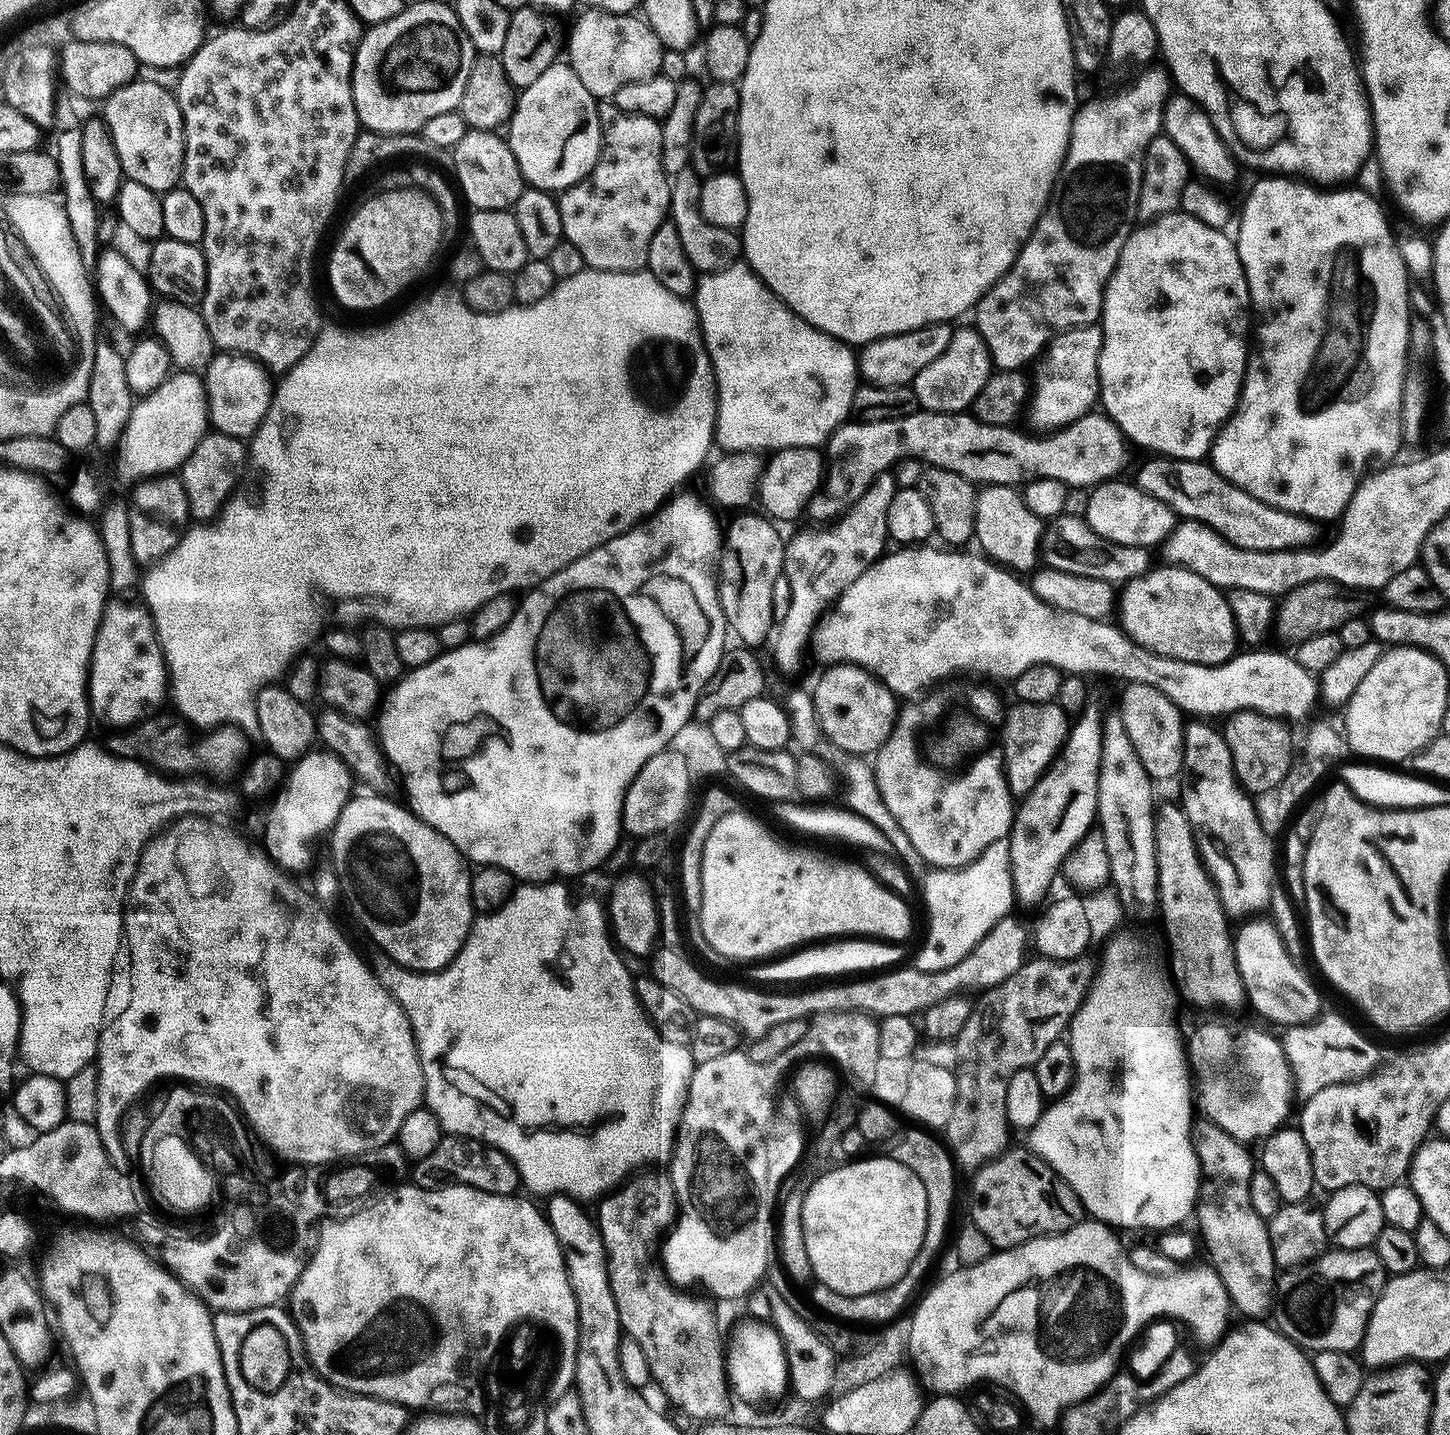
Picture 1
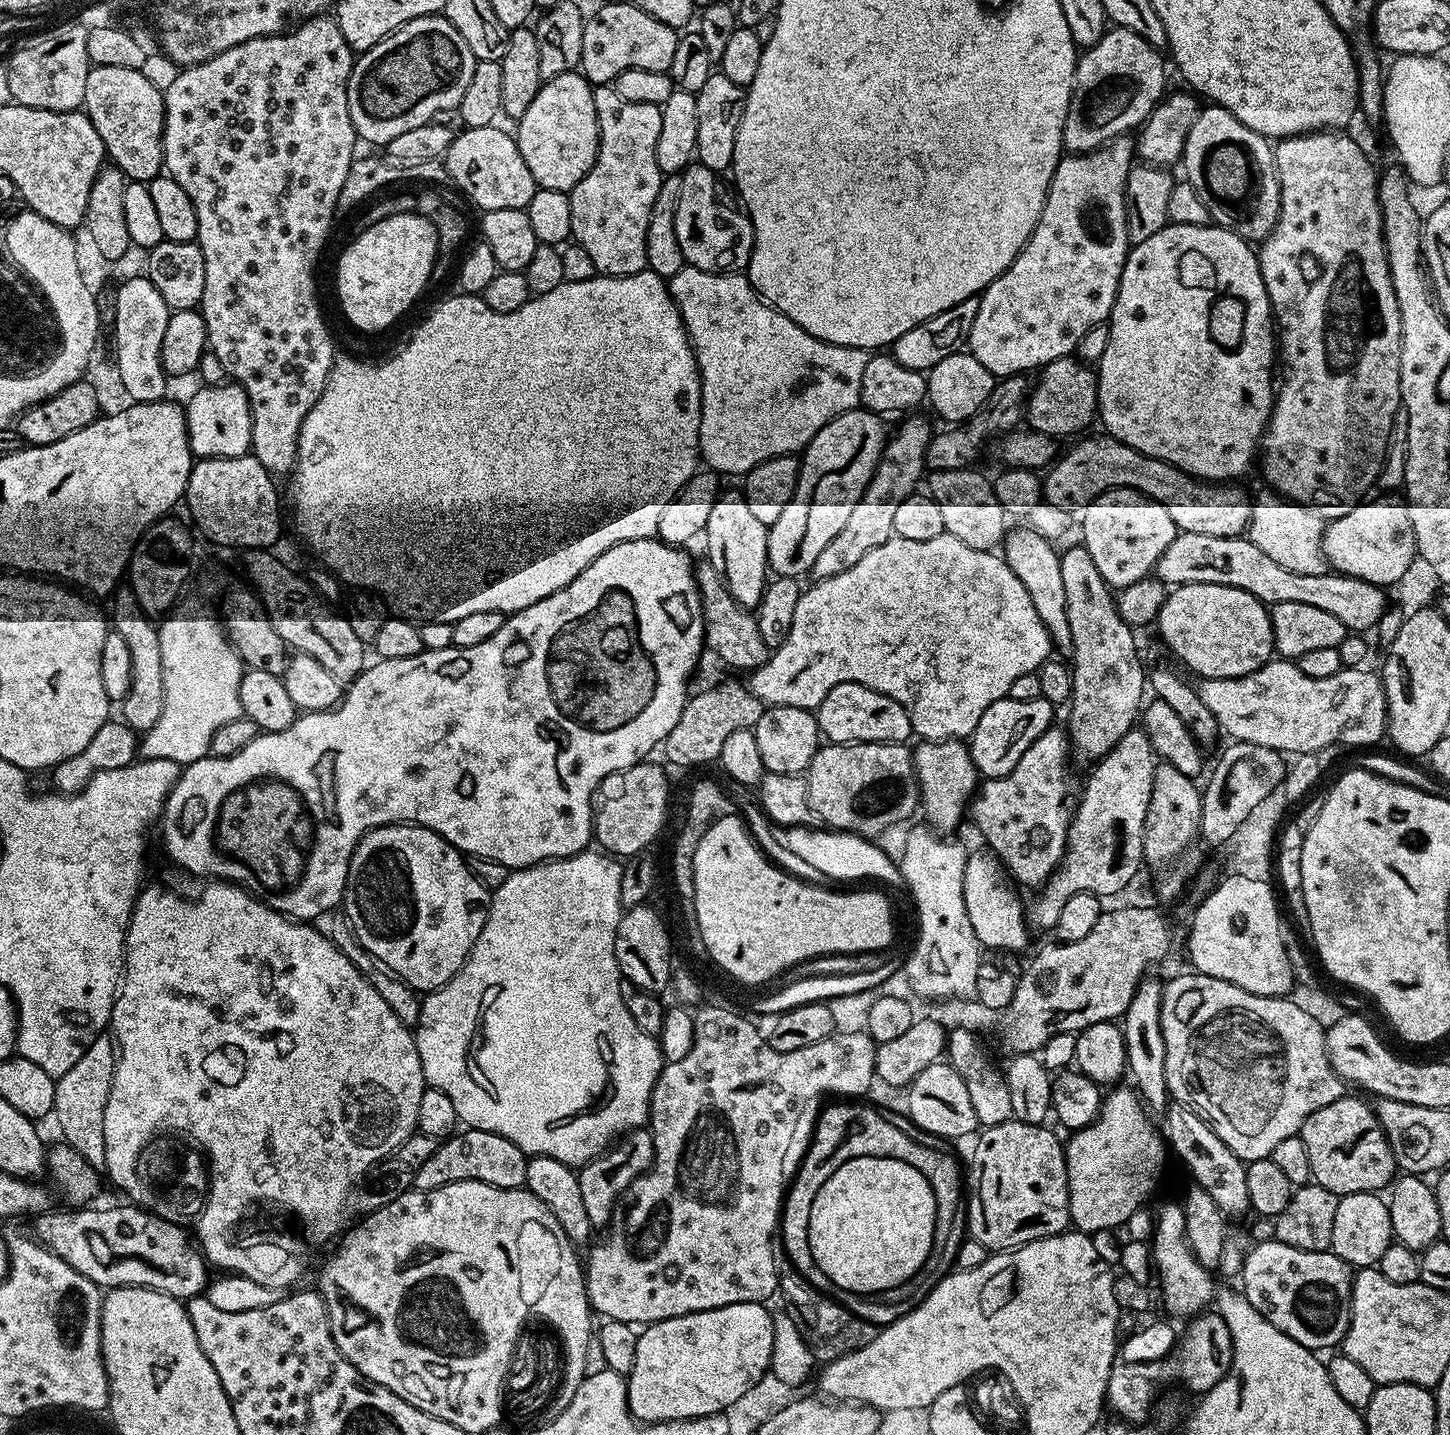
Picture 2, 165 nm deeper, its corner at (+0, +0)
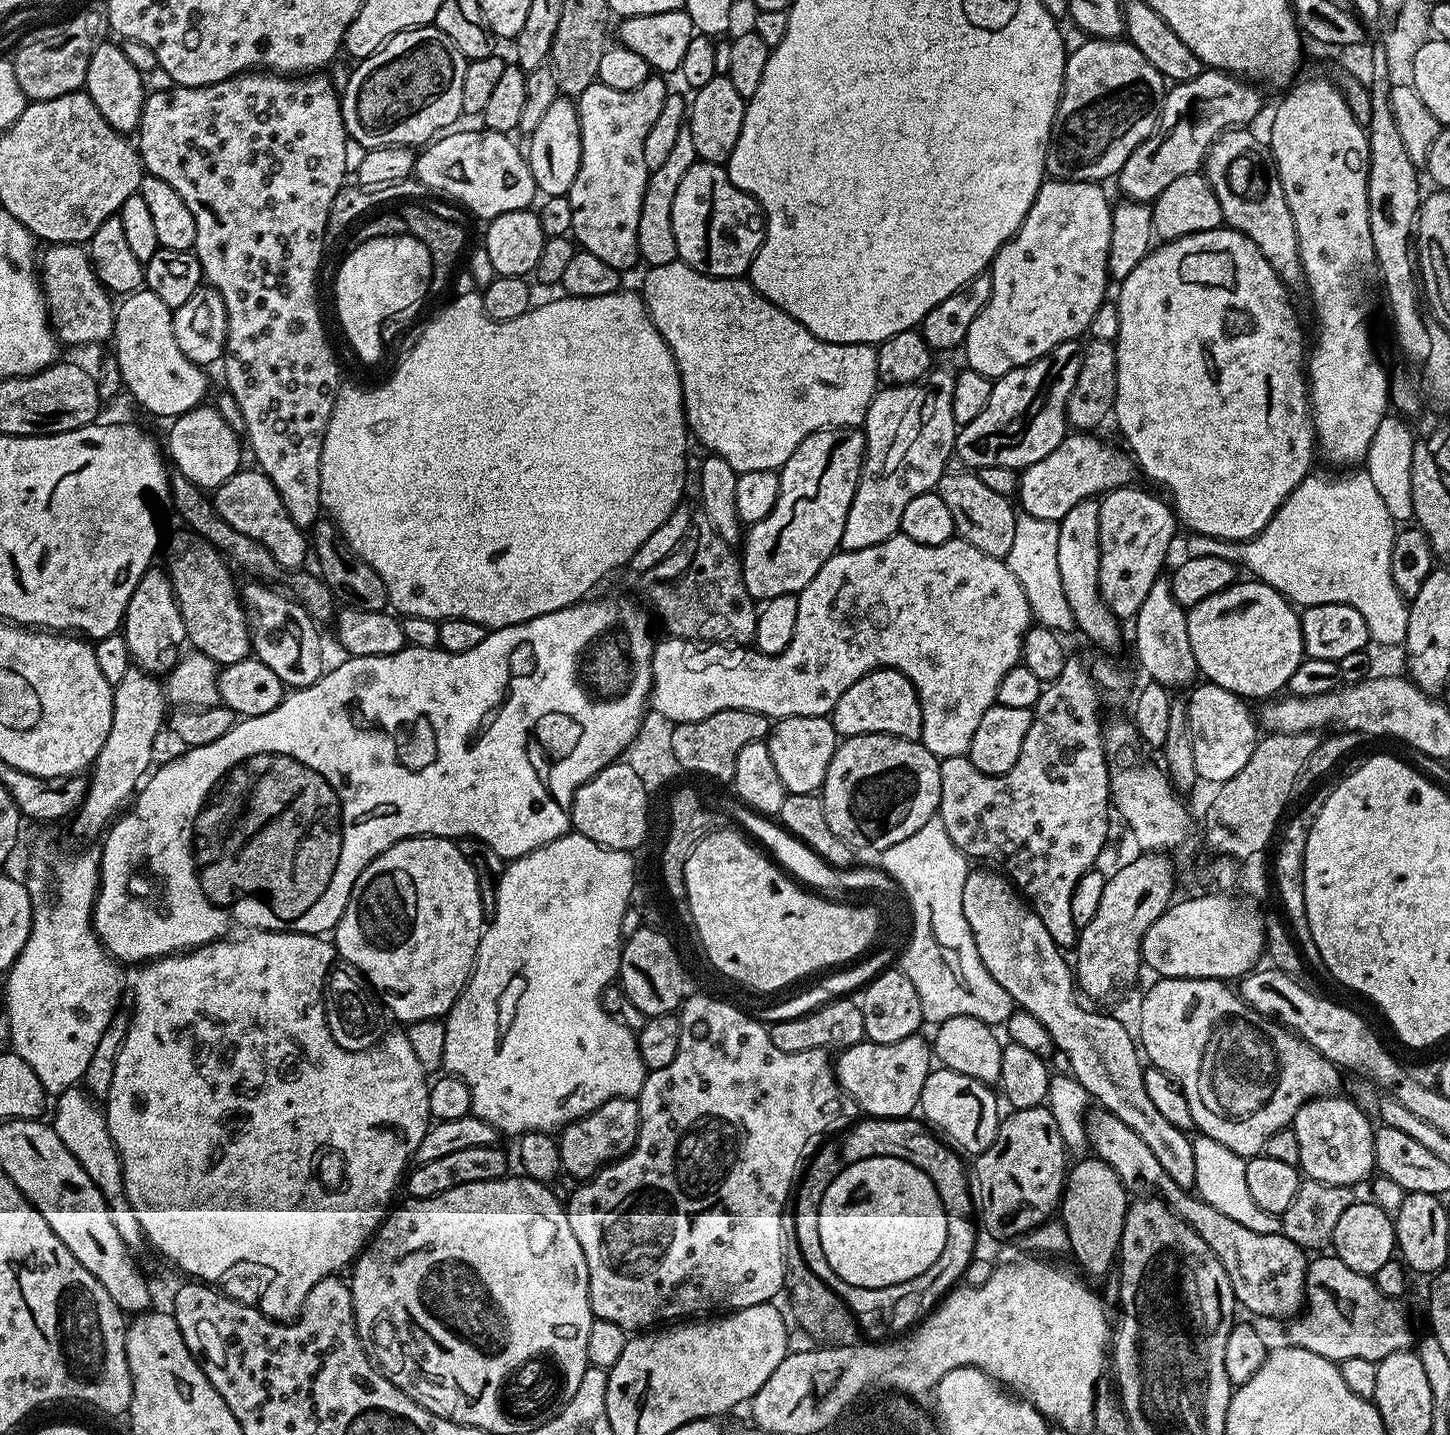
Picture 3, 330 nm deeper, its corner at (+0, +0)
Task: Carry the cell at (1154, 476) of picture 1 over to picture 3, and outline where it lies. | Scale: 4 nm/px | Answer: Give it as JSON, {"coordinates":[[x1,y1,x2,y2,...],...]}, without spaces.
{"coordinates":[[1069,434,1057,448,1050,450,1050,454,1046,454,1046,458,1042,458,1042,462,1034,462,1019,473,1018,504,1020,500,1019,507,1023,515,1059,522,1062,518,1066,518,1067,512,1073,506,1078,506,1078,502,1103,497,1116,488,1127,488,1135,481,1132,479,1138,476,1138,468,1133,457,1127,451,1119,452,1114,445,1098,440,1095,436,1094,434]]}

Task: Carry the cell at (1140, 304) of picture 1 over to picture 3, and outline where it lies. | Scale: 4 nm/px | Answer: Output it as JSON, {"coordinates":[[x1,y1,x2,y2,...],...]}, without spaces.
{"coordinates":[[1227,226,1206,230,1198,234,1190,234,1189,236,1183,236,1177,240,1169,240,1153,247,1148,256,1142,258,1142,262,1138,262,1138,266,1134,266,1134,270,1130,270,1128,277,1125,280,1119,281,1118,288,1120,288,1120,297,1115,297,1114,300,1118,310,1118,334,1114,341,1116,353,1118,354,1118,390,1116,391,1114,421,1116,420,1121,434,1124,435,1125,442,1128,443,1126,445,1127,451,1134,457,1135,463,1143,475,1145,472,1154,483,1161,484,1172,495,1172,500,1170,499,1171,507,1174,509,1179,523,1183,527,1185,524,1190,531,1197,532,1200,536,1209,536,1212,540,1236,540,1235,542,1253,540,1270,522,1270,518,1274,518,1274,514,1280,509,1282,502,1286,502,1286,498,1290,493,1313,471,1312,455,1315,457,1318,452,1316,430,1310,407,1310,384,1306,379,1306,344,1304,348,1304,332,1300,329,1300,320,1296,317,1295,306,1292,305,1294,303,1293,297,1278,278,1278,274,1274,274,1274,270,1270,270,1270,262,1266,262,1266,258,1262,258,1262,250,1258,250,1258,246,1254,246,1254,242,1250,242,1250,238,1246,238,1241,232,1235,232,1233,228]]}

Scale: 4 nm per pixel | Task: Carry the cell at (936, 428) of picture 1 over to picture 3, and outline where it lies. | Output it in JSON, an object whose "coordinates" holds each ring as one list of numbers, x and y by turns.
{"coordinates":[[827,428,805,438,798,450,790,454,783,468,779,469,778,502,774,510,762,518,762,522,747,529,738,556,744,585,753,600,763,602,779,596,796,596,838,551,842,530,846,530,846,514,854,502,864,465,864,445,864,433,860,428]]}

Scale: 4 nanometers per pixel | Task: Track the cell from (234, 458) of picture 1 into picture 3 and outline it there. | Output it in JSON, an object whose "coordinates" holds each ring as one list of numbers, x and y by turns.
{"coordinates":[[241,470,235,472,229,480,222,482,222,486,215,489,214,503,216,513,238,534,246,534,270,552,277,565,282,569,300,570,305,567,304,559,310,556,310,540,299,526,286,514,282,506,282,498,278,490,266,478,266,474,259,470]]}

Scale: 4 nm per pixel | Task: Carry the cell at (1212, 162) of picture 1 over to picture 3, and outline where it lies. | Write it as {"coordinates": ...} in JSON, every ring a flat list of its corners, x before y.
{"coordinates":[[1247,127,1229,128,1215,140,1206,161,1208,181,1222,206,1224,224,1250,238,1250,242,1262,250,1262,258,1270,262,1270,270,1278,274,1293,297,1307,297,1308,283,1298,250,1298,230,1288,209,1282,182,1276,173,1272,149,1261,137,1260,141,1248,131,1252,130]]}

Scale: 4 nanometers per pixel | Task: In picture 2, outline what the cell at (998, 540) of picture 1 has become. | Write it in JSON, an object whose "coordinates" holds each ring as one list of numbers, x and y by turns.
{"coordinates":[[1013,527,1004,538,1002,555,1010,570,1018,574,1018,582,1026,586,1026,594,1030,594,1030,602,1034,602,1034,610,1038,610,1038,618,1042,618,1042,626,1046,626,1053,645,1068,654,1072,650,1072,635,1070,618,1066,618,1066,589,1062,583,1061,553,1052,548,1055,548,1053,541,1042,538,1042,534,1038,534,1033,528]]}

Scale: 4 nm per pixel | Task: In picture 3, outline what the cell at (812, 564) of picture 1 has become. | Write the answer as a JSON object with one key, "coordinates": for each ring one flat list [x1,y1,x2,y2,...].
{"coordinates":[[940,366,933,367,928,375,913,384,894,384,877,391,864,416,864,465,860,471,860,481,854,494,854,502,846,514,846,530,842,530,840,548,845,552,866,550,866,546,878,546,886,538,900,532,902,514,910,498,933,491,936,483,944,477,956,447,958,425,954,422,954,382,955,375]]}

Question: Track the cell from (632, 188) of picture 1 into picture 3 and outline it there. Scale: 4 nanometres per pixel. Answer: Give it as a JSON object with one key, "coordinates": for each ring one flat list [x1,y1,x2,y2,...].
{"coordinates":[[649,74,646,82,642,82,642,86,634,86,634,90,610,90,610,86,597,82,586,86,586,90,582,90,582,94,575,101,576,113,580,119,582,154,580,155,578,174,574,178,567,195,570,202,570,210,574,213,571,235,574,237,575,243,583,251,594,254,597,258,602,258,602,262,606,262,609,266,614,266,621,270,634,267,640,260,640,251,638,250,638,214,642,214,642,194,646,190,646,182,650,171,646,166,646,134,649,132,650,126,654,126,654,121,658,119,658,114,662,110,662,102,666,102,666,98,670,95,670,88,668,88,668,84,664,80,667,79,663,75]]}

